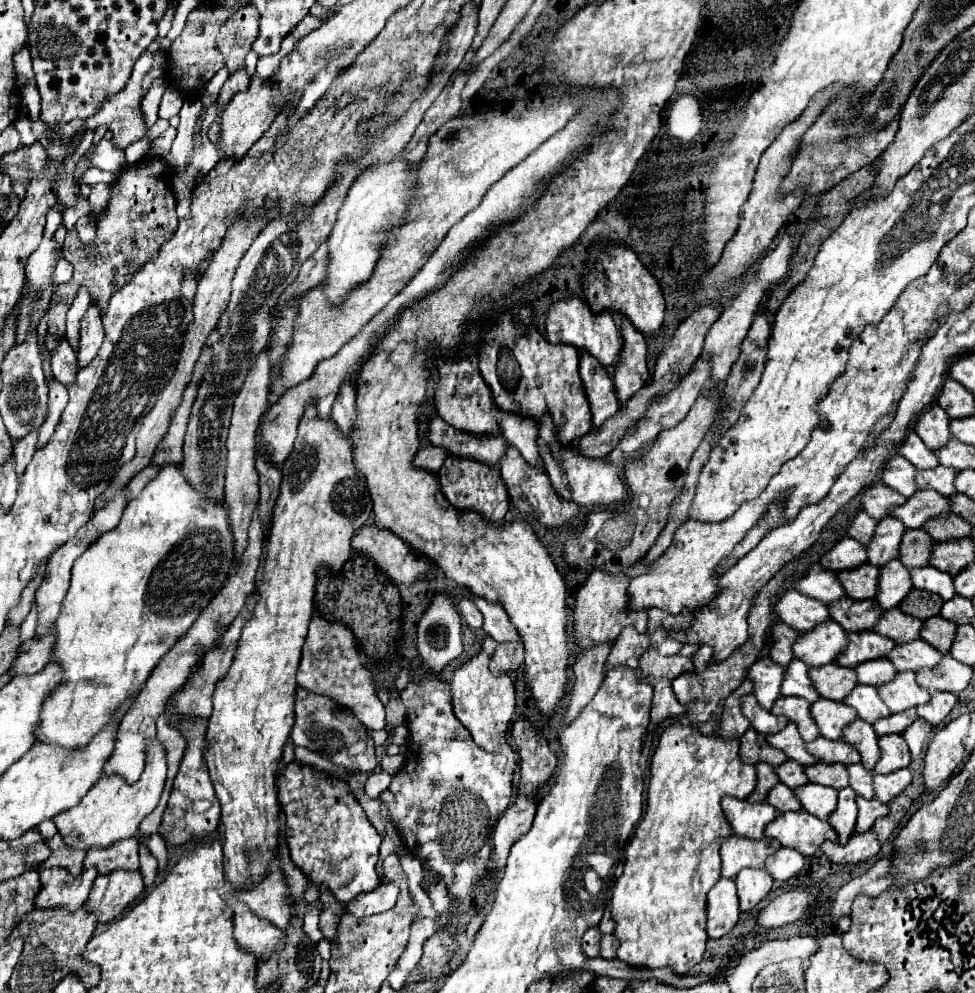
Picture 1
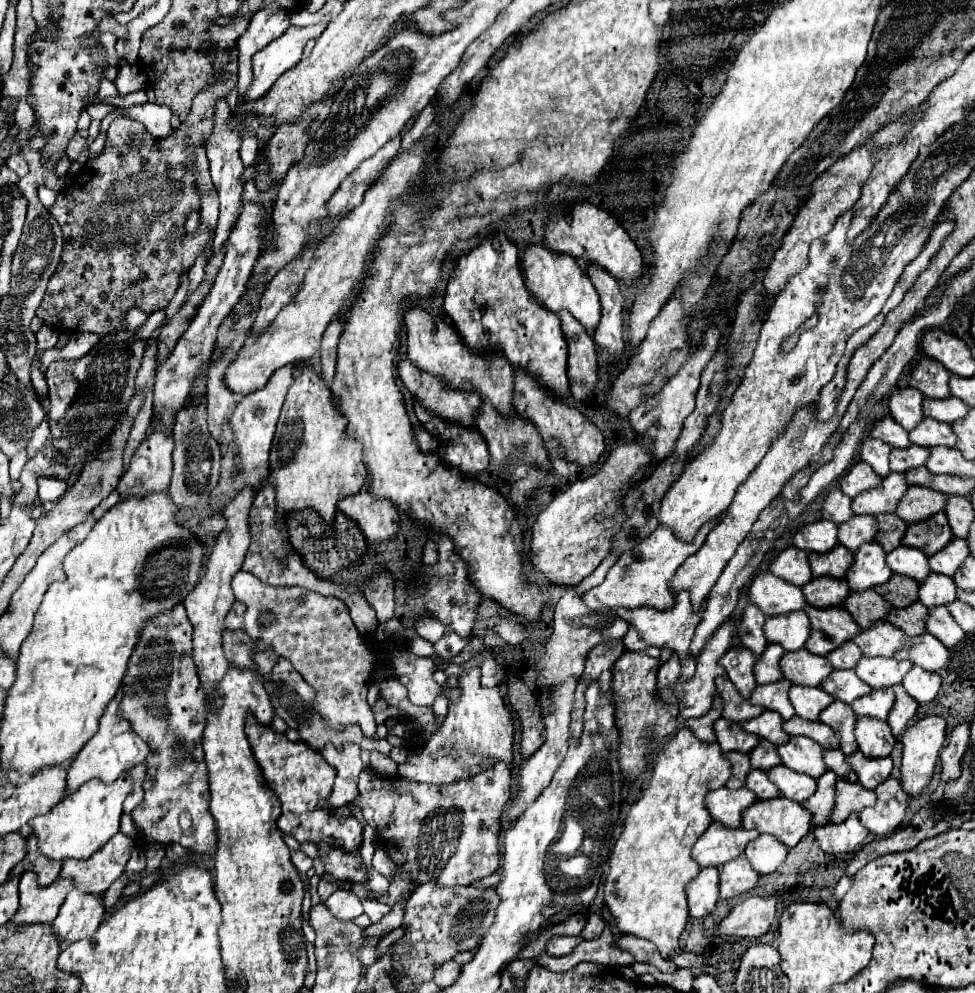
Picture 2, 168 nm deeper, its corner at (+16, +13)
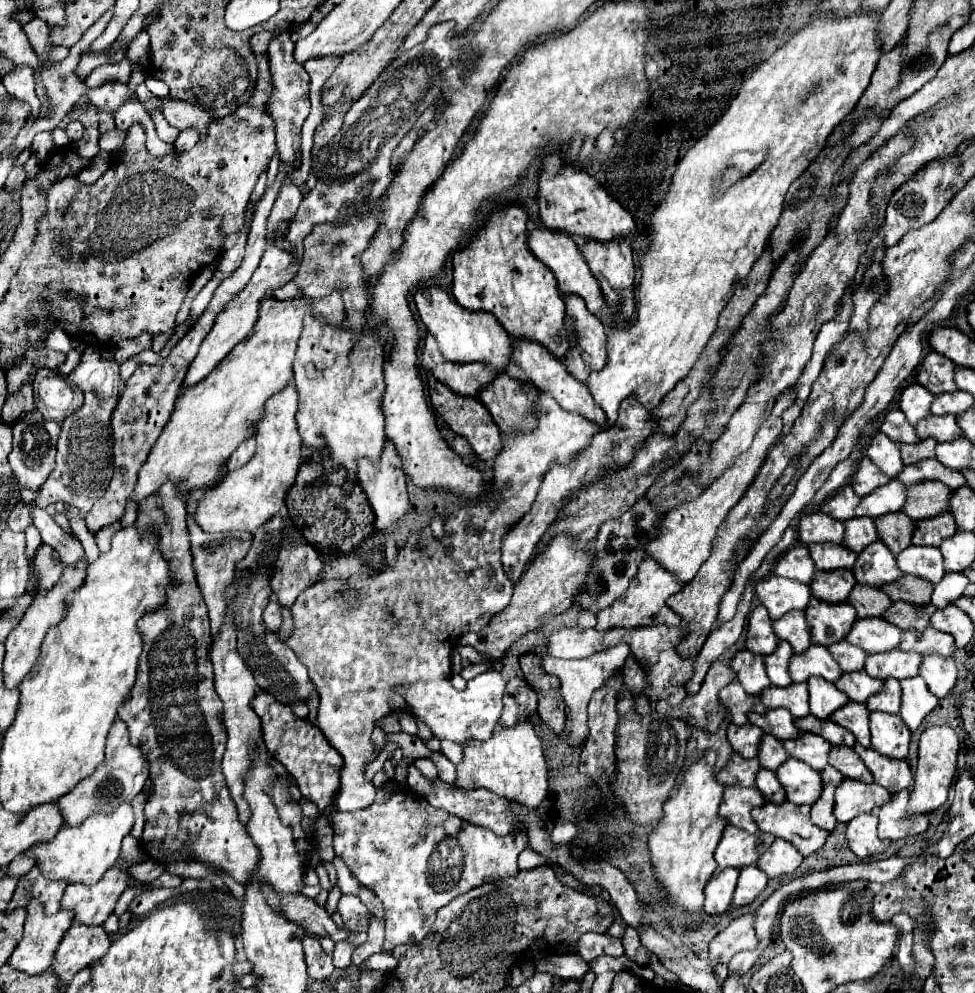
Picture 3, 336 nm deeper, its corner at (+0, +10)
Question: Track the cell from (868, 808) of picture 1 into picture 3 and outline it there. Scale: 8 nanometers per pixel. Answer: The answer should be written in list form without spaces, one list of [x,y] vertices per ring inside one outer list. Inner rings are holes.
[[[844,781],[836,789],[834,815],[840,823],[848,823],[860,813],[872,813],[880,809],[884,803],[888,803],[888,799],[892,799],[892,795],[876,783],[866,785],[860,781]]]

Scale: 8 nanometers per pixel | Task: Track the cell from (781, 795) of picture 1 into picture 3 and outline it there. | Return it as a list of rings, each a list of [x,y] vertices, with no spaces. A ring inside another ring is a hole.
[[[760,769],[760,773],[756,775],[756,787],[762,791],[766,801],[772,801],[772,803],[784,803],[786,801],[786,793],[784,793],[780,781],[768,769]]]

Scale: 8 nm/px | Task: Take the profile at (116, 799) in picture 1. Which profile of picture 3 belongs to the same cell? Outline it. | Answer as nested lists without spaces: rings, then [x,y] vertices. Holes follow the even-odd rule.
[[[130,803],[116,805],[110,813],[96,811],[84,823],[76,827],[62,825],[56,837],[48,843],[36,843],[36,847],[30,849],[30,855],[36,857],[36,865],[40,867],[42,875],[48,879],[64,879],[68,883],[96,883],[102,873],[116,863],[120,853],[122,839],[132,831],[134,825],[134,811]]]

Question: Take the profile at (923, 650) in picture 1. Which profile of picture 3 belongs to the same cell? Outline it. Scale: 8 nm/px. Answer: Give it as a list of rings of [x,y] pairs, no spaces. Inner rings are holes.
[[[866,617],[854,623],[852,631],[846,635],[846,641],[862,647],[866,653],[884,653],[884,651],[898,649],[900,637],[902,631],[892,623],[888,623],[886,619]]]

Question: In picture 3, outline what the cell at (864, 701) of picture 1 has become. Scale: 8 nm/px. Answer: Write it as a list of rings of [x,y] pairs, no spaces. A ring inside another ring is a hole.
[[[854,671],[854,673],[844,673],[834,685],[840,691],[844,691],[850,697],[850,701],[864,703],[870,695],[876,695],[878,691],[882,691],[884,681],[870,677],[866,671]]]

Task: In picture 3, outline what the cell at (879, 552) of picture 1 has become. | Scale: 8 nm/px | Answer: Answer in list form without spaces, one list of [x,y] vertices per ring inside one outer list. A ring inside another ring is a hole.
[[[854,517],[844,521],[846,535],[844,535],[844,547],[852,549],[854,553],[864,551],[870,543],[878,541],[878,531],[874,525],[874,519],[870,517]]]

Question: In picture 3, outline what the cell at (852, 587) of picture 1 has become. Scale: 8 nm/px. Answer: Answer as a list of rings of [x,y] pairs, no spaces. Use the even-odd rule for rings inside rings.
[[[810,545],[810,557],[820,571],[832,569],[852,569],[856,563],[856,553],[848,551],[844,545]]]

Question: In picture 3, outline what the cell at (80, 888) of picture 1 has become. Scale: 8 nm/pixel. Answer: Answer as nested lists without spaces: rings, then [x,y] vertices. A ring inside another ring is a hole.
[[[32,899],[26,909],[28,909],[28,917],[26,917],[26,923],[24,923],[24,937],[18,943],[18,947],[14,949],[14,953],[10,955],[8,963],[14,969],[24,971],[28,975],[38,975],[38,973],[50,969],[52,959],[54,959],[54,951],[60,945],[60,939],[64,937],[64,933],[72,925],[72,911],[62,909],[56,915],[44,915],[44,907],[40,907],[40,903],[36,903],[36,899]]]

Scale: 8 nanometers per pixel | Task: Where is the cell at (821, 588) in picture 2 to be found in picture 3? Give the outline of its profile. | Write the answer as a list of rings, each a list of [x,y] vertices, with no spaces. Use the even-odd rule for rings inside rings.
[[[850,569],[838,571],[818,571],[810,583],[810,589],[816,599],[826,603],[844,603],[856,585],[856,579]]]

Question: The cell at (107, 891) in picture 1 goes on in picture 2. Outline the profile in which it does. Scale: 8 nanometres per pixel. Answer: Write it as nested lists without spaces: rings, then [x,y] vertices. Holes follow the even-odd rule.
[[[72,888],[66,896],[60,914],[52,924],[52,932],[62,944],[72,944],[88,938],[102,924],[104,906],[100,896],[84,896]]]

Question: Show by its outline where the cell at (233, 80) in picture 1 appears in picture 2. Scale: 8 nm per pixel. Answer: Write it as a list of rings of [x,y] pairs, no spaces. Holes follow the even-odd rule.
[[[218,100],[216,102],[216,130],[212,136],[208,136],[206,142],[206,154],[210,160],[210,174],[212,174],[212,182],[218,190],[220,196],[220,218],[218,218],[218,226],[214,230],[214,242],[212,242],[212,252],[220,250],[226,240],[228,234],[232,232],[234,224],[236,224],[236,216],[240,214],[240,206],[242,206],[242,174],[244,174],[244,164],[240,160],[240,136],[238,132],[230,126],[230,118],[232,118],[232,110],[228,108],[226,100]]]

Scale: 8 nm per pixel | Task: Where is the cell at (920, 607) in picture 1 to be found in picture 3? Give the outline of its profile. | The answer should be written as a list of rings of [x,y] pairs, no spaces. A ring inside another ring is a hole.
[[[902,575],[896,583],[882,585],[882,591],[892,601],[908,601],[912,605],[928,605],[932,589],[934,589],[932,583],[914,575]]]

